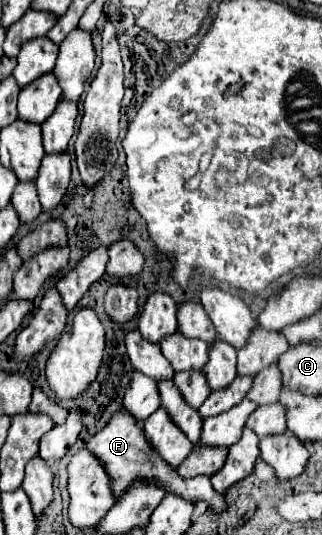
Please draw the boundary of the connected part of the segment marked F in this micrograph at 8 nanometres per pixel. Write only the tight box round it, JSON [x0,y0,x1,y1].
[86,408,226,512]

